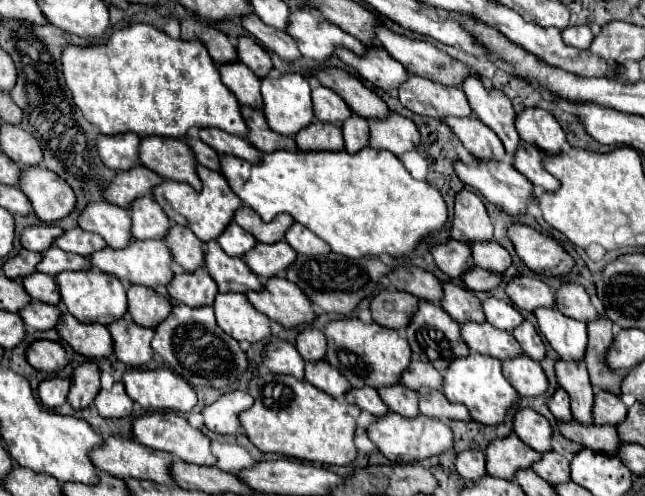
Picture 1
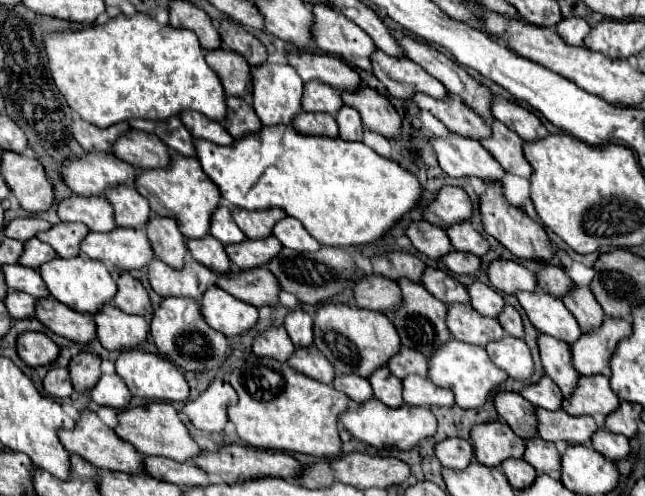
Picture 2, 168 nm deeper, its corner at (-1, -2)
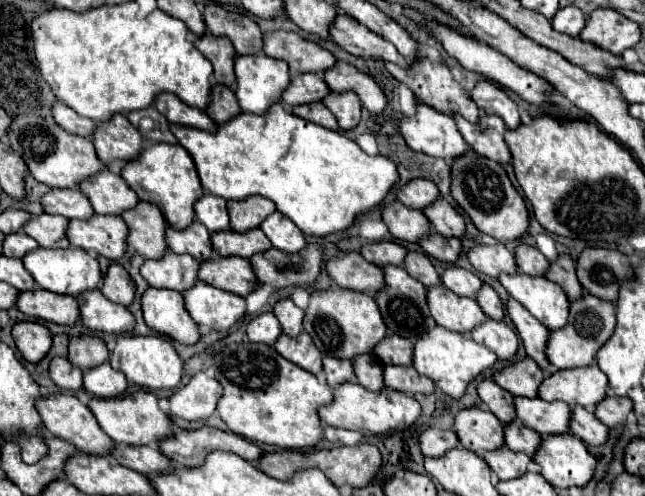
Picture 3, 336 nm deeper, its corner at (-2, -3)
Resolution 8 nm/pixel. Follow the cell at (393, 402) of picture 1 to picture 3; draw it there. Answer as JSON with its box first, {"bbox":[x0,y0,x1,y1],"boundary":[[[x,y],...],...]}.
{"bbox":[354,354,384,392],"boundary":[[[364,354],[354,360],[354,372],[358,378],[358,384],[364,386],[370,392],[380,392],[384,388],[382,380],[382,364],[374,354]]]}

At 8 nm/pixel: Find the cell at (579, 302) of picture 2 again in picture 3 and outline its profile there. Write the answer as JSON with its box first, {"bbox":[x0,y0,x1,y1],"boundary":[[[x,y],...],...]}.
{"bbox":[546,254,584,302],"boundary":[[[562,254],[562,256],[558,256],[556,262],[552,262],[550,272],[546,274],[546,278],[556,282],[566,292],[570,302],[582,300],[584,290],[580,288],[582,284],[580,284],[580,280],[576,276],[576,262],[568,254]]]}

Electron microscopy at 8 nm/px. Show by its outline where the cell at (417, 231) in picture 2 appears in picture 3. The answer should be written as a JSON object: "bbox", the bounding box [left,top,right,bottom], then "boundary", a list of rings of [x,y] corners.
{"bbox":[382,202,432,242],"boundary":[[[400,202],[388,204],[382,210],[382,218],[384,218],[386,226],[390,228],[392,236],[398,240],[418,242],[432,232],[430,222],[426,220],[424,212],[404,208],[404,204],[400,204]]]}

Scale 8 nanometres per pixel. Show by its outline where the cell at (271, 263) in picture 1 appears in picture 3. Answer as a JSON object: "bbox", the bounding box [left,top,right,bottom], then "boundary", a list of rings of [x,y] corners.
{"bbox":[212,228,270,258],"boundary":[[[260,228],[248,230],[244,234],[238,232],[216,232],[212,234],[212,246],[214,252],[224,258],[230,256],[240,256],[240,258],[250,258],[258,252],[266,252],[270,248],[270,240],[266,240],[264,232]]]}

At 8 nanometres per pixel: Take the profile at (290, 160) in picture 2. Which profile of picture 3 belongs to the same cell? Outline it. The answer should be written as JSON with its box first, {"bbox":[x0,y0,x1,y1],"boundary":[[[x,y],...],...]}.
{"bbox":[170,104,398,236],"boundary":[[[274,104],[266,114],[240,114],[234,120],[218,126],[216,134],[188,128],[188,126],[170,126],[178,142],[190,152],[196,162],[198,176],[208,194],[220,196],[224,200],[246,200],[250,196],[270,198],[276,208],[288,216],[306,236],[328,236],[350,228],[358,214],[378,208],[392,186],[398,182],[396,164],[386,156],[368,156],[354,140],[342,132],[322,128],[314,122],[292,116]]]}

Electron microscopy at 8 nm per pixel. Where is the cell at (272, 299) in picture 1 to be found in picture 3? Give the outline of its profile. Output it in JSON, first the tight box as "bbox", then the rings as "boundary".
{"bbox":[198,258,258,298],"boundary":[[[210,258],[202,262],[198,278],[210,286],[244,298],[258,286],[254,268],[246,258]]]}

